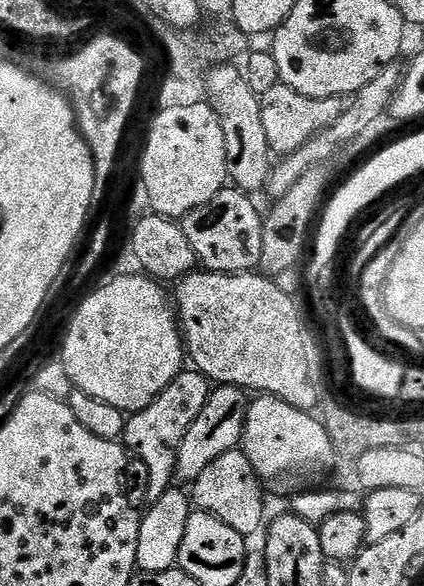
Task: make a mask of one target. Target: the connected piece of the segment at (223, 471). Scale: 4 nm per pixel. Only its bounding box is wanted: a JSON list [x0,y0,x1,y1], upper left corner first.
[192,448,267,539]

